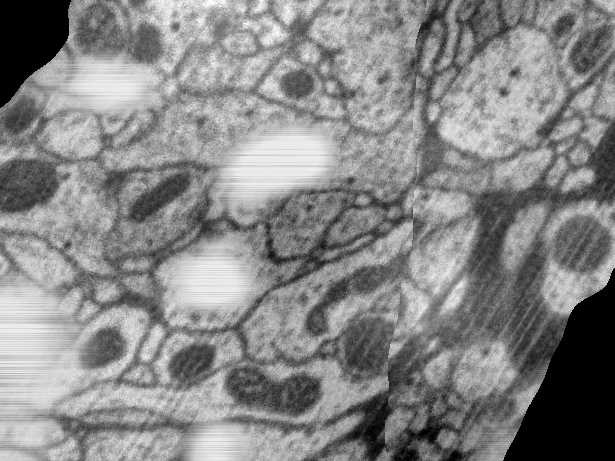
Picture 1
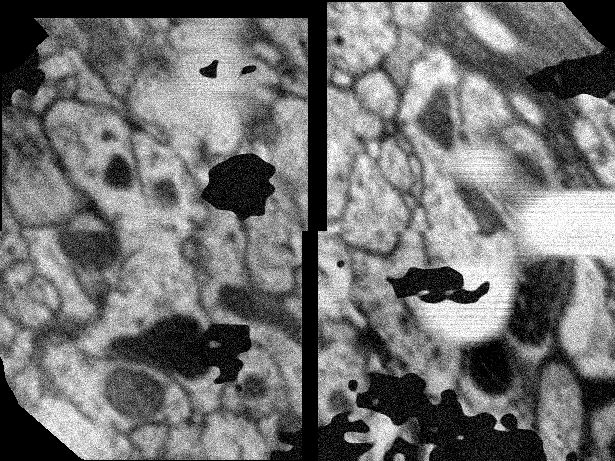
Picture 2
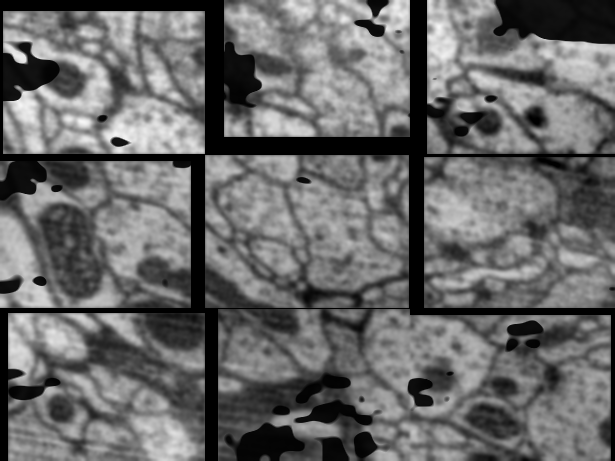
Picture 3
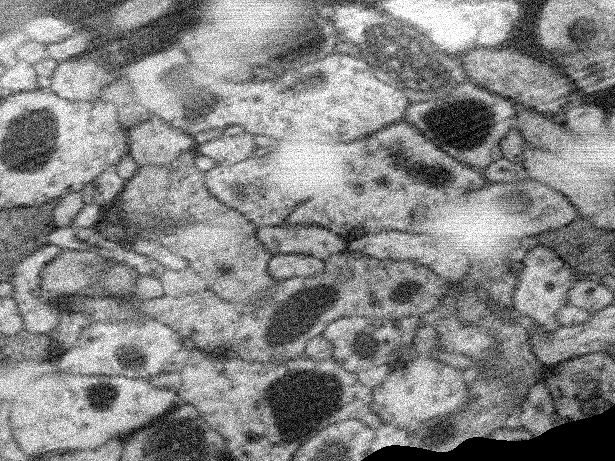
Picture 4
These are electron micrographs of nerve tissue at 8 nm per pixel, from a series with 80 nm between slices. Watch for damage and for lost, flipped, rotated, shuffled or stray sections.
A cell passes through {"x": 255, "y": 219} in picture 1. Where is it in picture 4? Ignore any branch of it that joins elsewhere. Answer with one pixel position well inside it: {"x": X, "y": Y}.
{"x": 280, "y": 240}

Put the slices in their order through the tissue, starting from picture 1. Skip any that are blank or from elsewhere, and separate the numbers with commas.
1, 3, 2, 4

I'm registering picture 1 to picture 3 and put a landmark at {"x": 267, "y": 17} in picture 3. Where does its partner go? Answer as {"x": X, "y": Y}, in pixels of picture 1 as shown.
{"x": 141, "y": 163}

